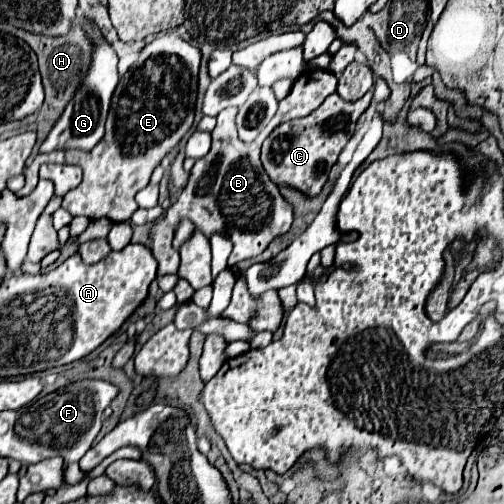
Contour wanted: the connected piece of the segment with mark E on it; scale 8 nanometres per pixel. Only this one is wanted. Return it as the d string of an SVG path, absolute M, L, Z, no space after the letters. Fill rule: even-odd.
M160 35L140 51L140 57L120 79L106 119L106 133L92 151L62 149L46 155L36 155L24 169L26 185L16 191L18 197L32 193L38 184L42 163L70 163L84 171L82 183L68 191L62 207L74 217L84 215L88 219L110 219L114 223L128 221L138 209L134 195L148 185L154 167L178 145L182 135L192 127L196 85L198 85L200 51L174 35ZM138 91L138 97L136 97Z

